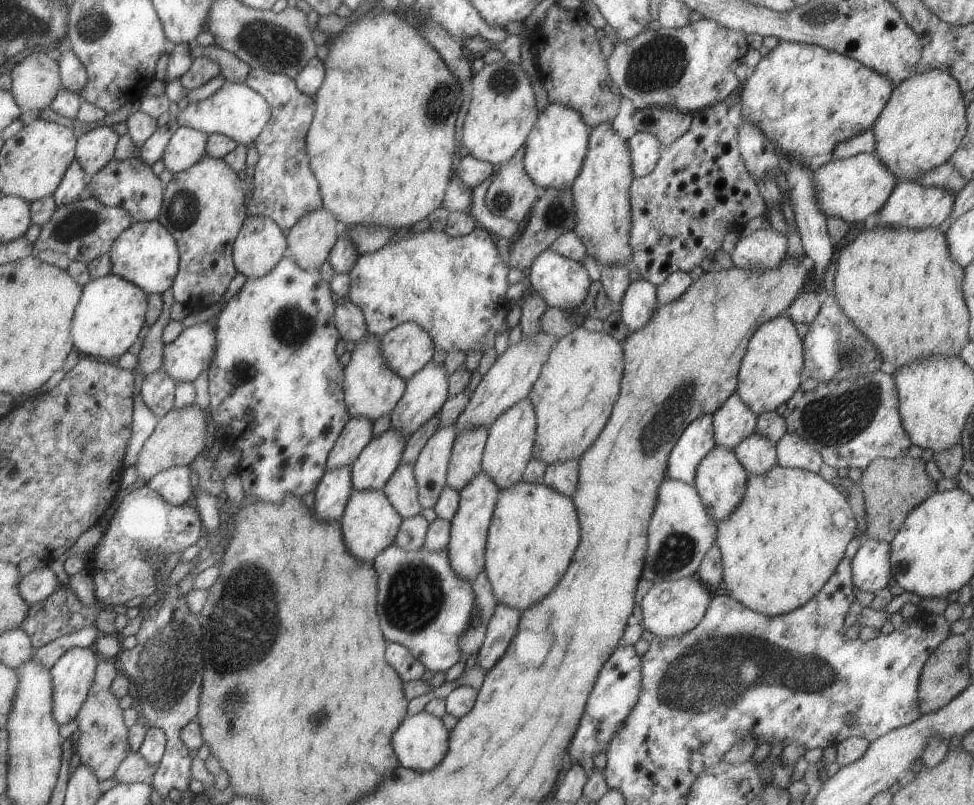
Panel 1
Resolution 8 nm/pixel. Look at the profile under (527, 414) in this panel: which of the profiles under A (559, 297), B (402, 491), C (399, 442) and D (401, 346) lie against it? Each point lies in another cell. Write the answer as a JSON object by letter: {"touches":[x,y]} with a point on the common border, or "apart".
{"A":"apart","B":"apart","C":"apart","D":"apart"}

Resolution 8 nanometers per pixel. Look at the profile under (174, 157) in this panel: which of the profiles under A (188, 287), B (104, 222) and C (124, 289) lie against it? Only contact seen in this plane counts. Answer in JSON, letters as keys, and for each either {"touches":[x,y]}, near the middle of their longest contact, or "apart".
{"A":{"touches":[190,165]},"B":"apart","C":"apart"}

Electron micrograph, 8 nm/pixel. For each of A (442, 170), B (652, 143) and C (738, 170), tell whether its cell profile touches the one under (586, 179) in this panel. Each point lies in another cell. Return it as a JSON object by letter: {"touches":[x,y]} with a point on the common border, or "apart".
{"A":"apart","B":{"touches":[629,158]},"C":{"touches":[630,222]}}

